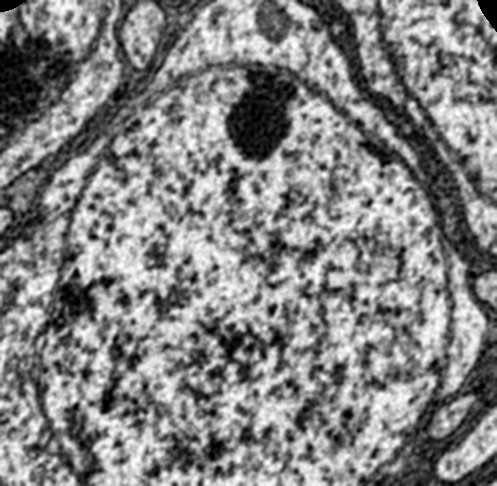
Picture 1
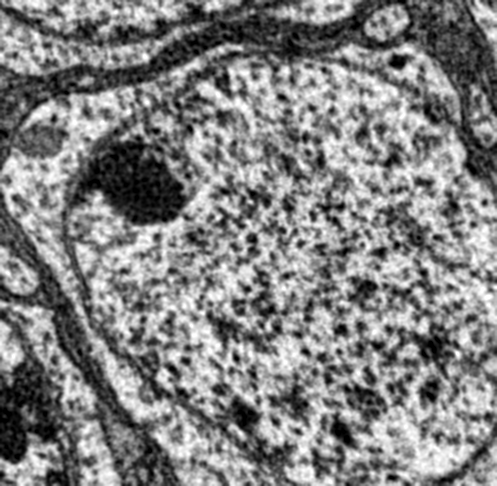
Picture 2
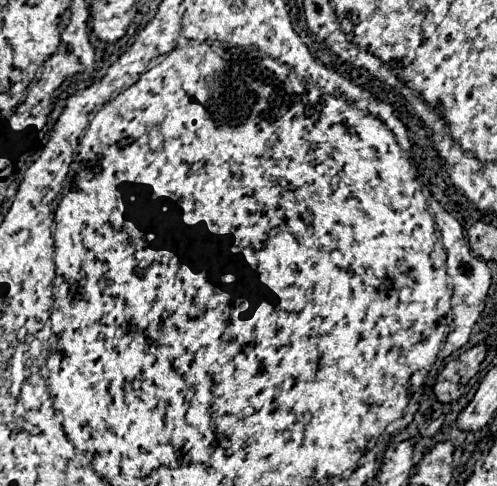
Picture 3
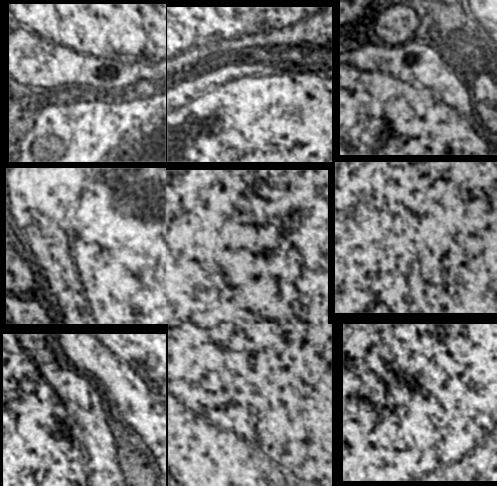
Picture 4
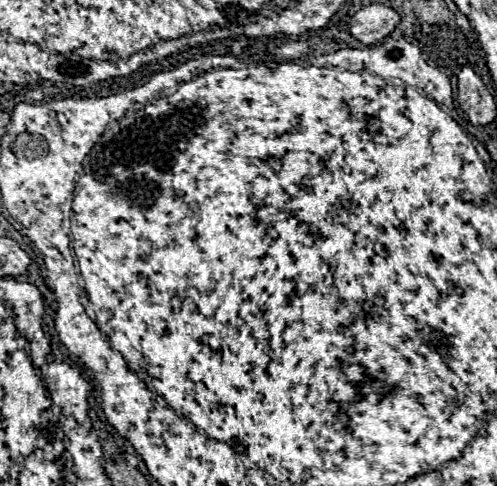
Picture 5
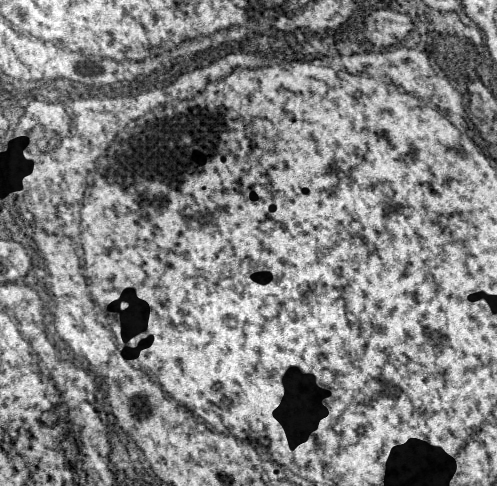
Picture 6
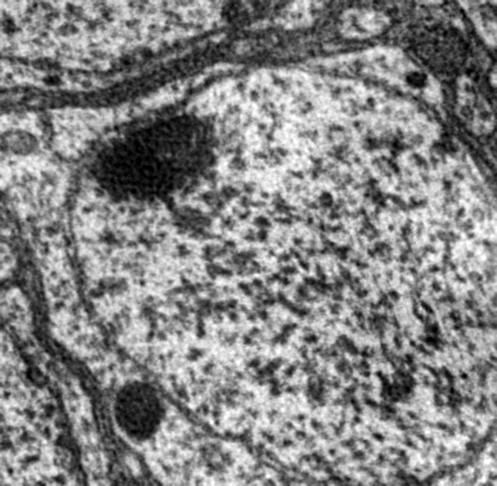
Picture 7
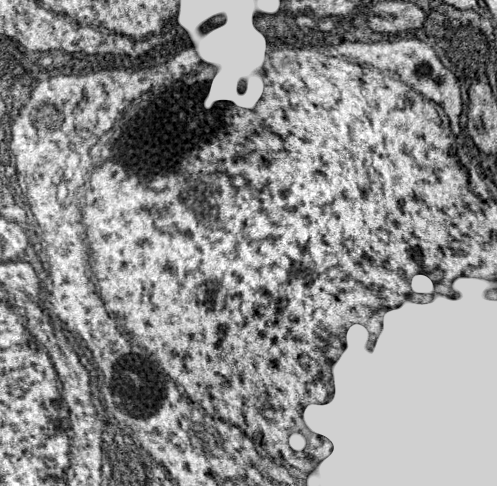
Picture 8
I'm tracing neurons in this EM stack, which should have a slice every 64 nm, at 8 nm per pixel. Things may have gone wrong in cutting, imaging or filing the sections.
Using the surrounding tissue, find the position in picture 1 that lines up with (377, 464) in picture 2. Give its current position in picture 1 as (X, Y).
(95, 436)

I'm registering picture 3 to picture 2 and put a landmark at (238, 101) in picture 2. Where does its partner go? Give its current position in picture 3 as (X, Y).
(344, 137)

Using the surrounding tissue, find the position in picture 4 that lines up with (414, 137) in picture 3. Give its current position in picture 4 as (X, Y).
(267, 58)

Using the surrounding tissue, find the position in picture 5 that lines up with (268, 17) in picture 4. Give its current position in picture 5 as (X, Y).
(238, 9)

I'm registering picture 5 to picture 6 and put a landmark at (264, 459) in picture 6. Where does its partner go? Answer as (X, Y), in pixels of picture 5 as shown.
(251, 463)

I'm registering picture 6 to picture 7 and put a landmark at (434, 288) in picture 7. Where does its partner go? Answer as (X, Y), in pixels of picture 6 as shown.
(450, 292)

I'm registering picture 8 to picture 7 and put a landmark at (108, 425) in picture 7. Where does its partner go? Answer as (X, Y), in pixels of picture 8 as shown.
(102, 394)

